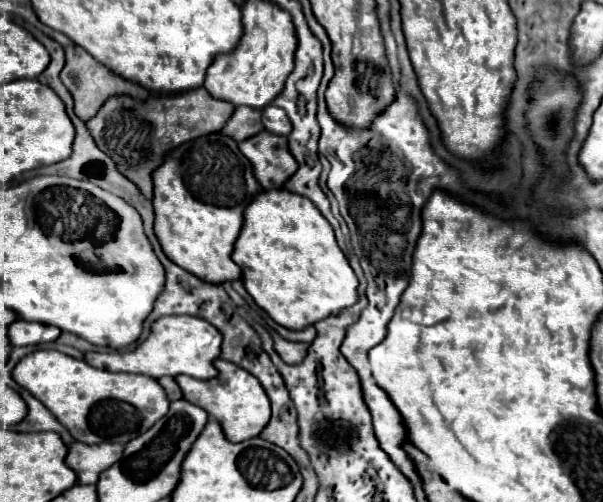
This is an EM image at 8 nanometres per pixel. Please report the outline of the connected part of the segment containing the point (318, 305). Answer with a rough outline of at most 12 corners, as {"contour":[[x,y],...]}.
{"contour":[[254,195],[232,259],[258,307],[306,329],[356,303],[332,225]]}

